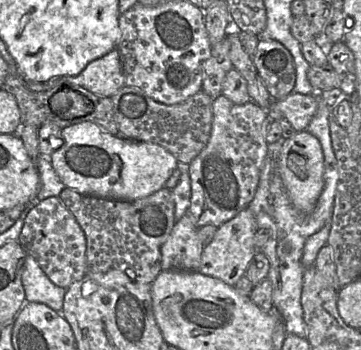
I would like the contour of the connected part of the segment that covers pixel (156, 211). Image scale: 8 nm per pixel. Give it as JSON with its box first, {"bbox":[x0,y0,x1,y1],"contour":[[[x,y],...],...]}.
{"bbox":[59,187,176,285],"contour":[[[65,187],[59,196],[86,236],[87,273],[120,270],[137,283],[151,285],[162,271],[161,246],[176,222],[171,190],[164,187],[146,197],[122,201],[85,195]]]}

